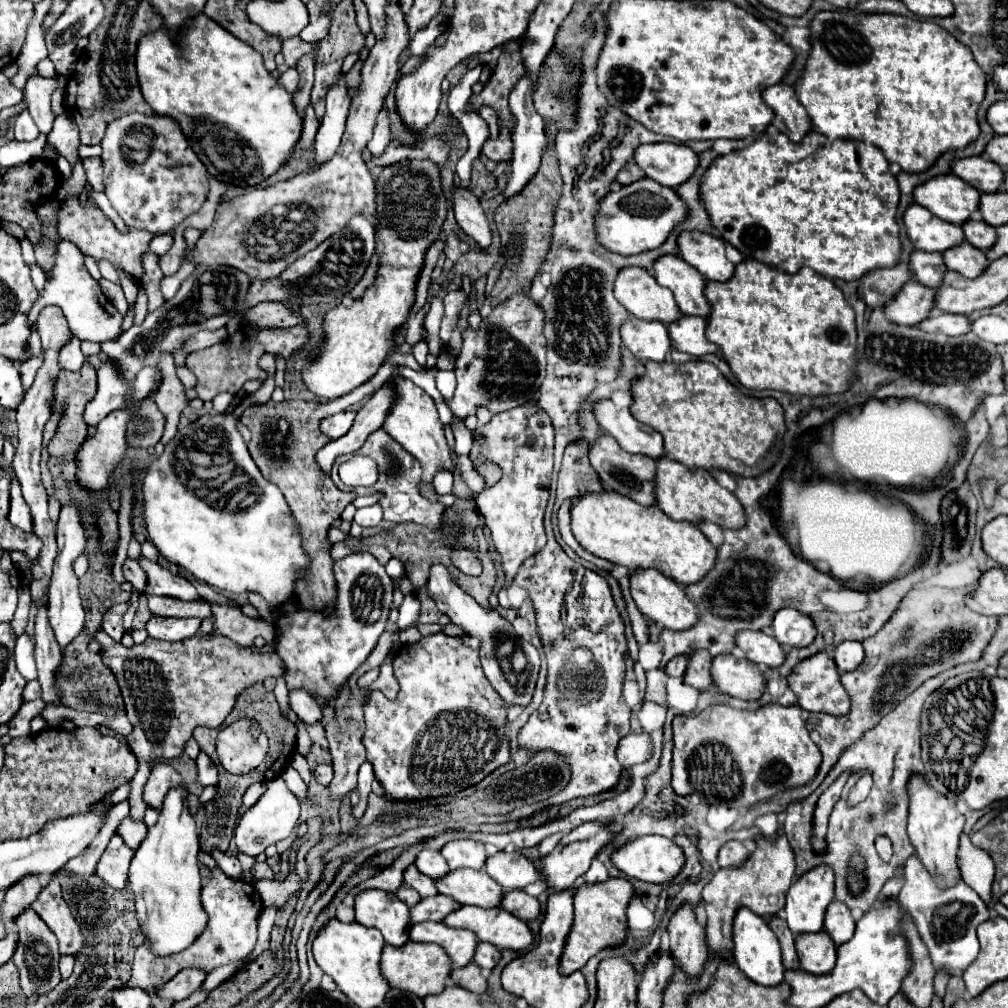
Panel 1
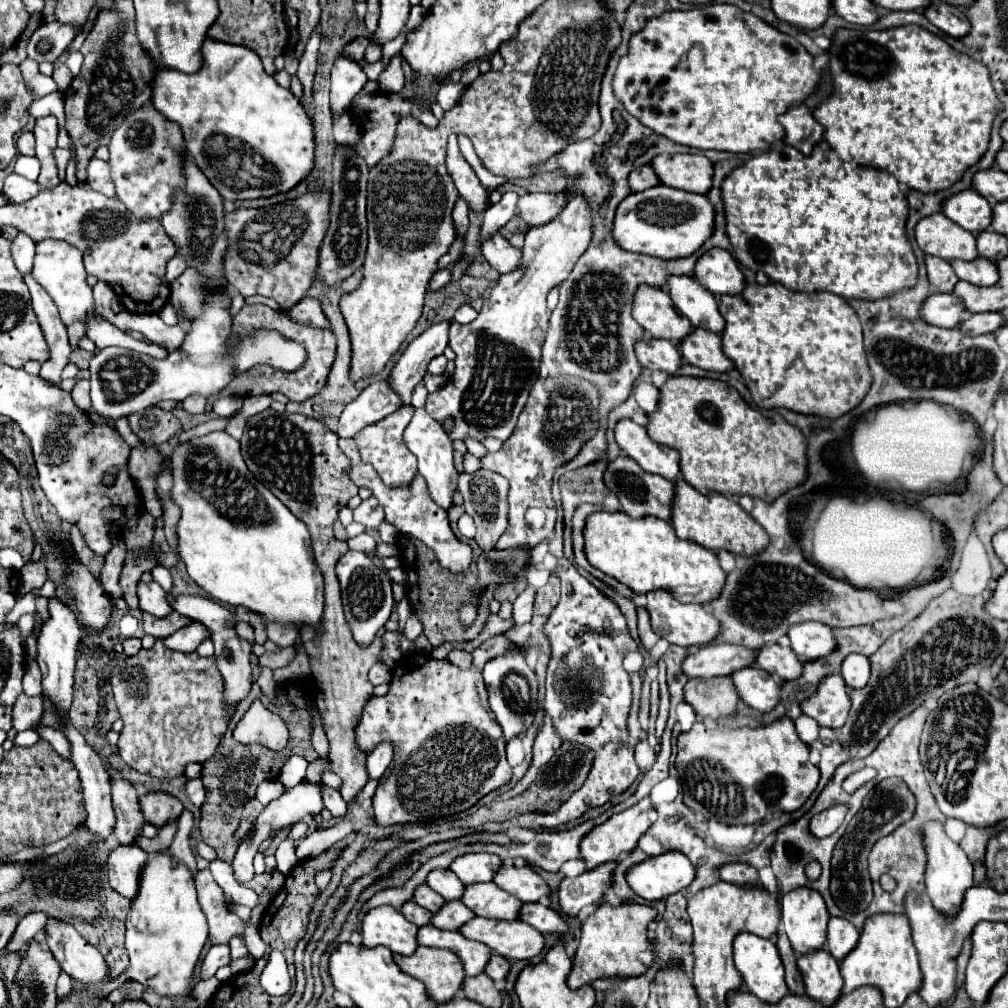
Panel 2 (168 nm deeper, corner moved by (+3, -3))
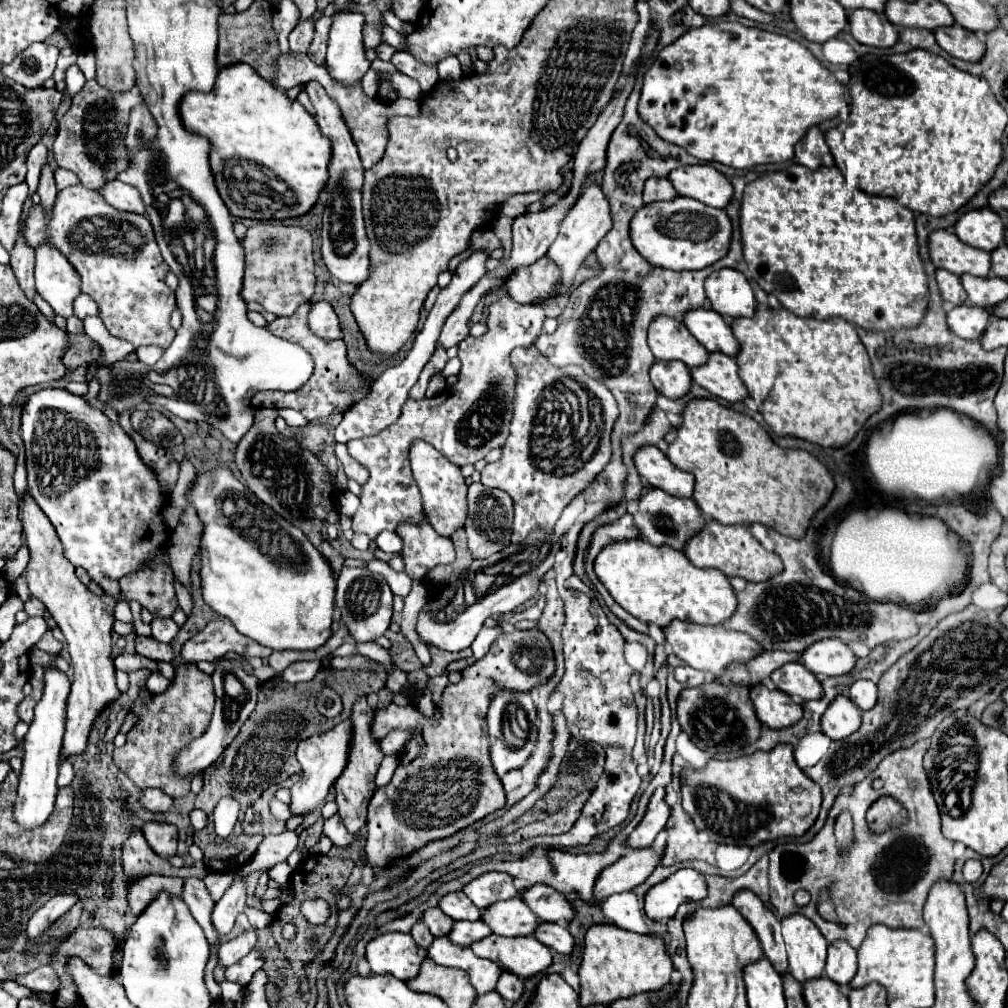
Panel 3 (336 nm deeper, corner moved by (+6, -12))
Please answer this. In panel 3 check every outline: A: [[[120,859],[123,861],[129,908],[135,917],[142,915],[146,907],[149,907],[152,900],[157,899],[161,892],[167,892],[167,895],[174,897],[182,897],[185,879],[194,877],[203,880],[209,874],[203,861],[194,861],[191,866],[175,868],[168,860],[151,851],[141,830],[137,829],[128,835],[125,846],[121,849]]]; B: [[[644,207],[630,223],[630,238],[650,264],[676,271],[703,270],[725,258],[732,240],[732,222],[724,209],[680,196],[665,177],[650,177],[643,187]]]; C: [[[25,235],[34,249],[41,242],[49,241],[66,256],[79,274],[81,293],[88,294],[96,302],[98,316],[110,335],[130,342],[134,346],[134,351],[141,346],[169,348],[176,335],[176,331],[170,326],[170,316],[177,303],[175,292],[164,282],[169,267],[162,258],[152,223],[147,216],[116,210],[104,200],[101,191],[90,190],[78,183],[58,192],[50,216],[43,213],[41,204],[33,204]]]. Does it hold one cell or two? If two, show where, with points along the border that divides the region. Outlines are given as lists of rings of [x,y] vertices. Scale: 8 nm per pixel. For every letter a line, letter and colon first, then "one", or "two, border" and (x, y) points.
A: two, border (184, 879), (180, 876), (148, 874), (134, 882), (127, 883)
B: two, border (679, 195), (673, 199), (646, 203), (644, 205)
C: one

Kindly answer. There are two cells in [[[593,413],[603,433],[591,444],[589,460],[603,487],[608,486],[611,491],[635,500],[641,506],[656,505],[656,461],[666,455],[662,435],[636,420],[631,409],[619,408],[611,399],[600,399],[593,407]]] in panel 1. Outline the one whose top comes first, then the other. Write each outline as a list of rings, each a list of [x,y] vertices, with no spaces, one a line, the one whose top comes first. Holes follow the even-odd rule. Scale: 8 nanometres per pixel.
[[[600,399],[593,407],[602,432],[612,436],[626,452],[648,456],[660,461],[665,457],[662,435],[642,424],[631,414],[631,409],[619,408],[611,399]]]
[[[602,433],[601,436],[591,444],[589,450],[590,465],[598,473],[603,487],[612,489],[622,496],[635,500],[641,506],[656,505],[655,484],[656,484],[656,461],[651,457],[636,453],[626,452],[612,436]]]

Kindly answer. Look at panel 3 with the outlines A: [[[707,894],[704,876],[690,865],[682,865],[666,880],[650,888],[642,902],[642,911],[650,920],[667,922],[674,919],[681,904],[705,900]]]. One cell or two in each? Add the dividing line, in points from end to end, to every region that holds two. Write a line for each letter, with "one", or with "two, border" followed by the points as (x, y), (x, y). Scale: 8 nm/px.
A: one

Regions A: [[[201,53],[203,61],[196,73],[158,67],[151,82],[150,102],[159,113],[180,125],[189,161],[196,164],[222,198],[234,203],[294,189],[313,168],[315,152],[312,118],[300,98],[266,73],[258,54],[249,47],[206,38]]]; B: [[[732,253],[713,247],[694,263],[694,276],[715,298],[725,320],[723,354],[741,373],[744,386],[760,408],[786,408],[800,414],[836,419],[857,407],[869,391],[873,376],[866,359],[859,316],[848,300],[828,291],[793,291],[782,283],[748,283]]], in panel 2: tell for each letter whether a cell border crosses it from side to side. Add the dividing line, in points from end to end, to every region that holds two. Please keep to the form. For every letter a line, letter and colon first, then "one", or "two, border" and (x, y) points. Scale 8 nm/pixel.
A: one
B: two, border (746, 282), (736, 294), (720, 294), (717, 297)

